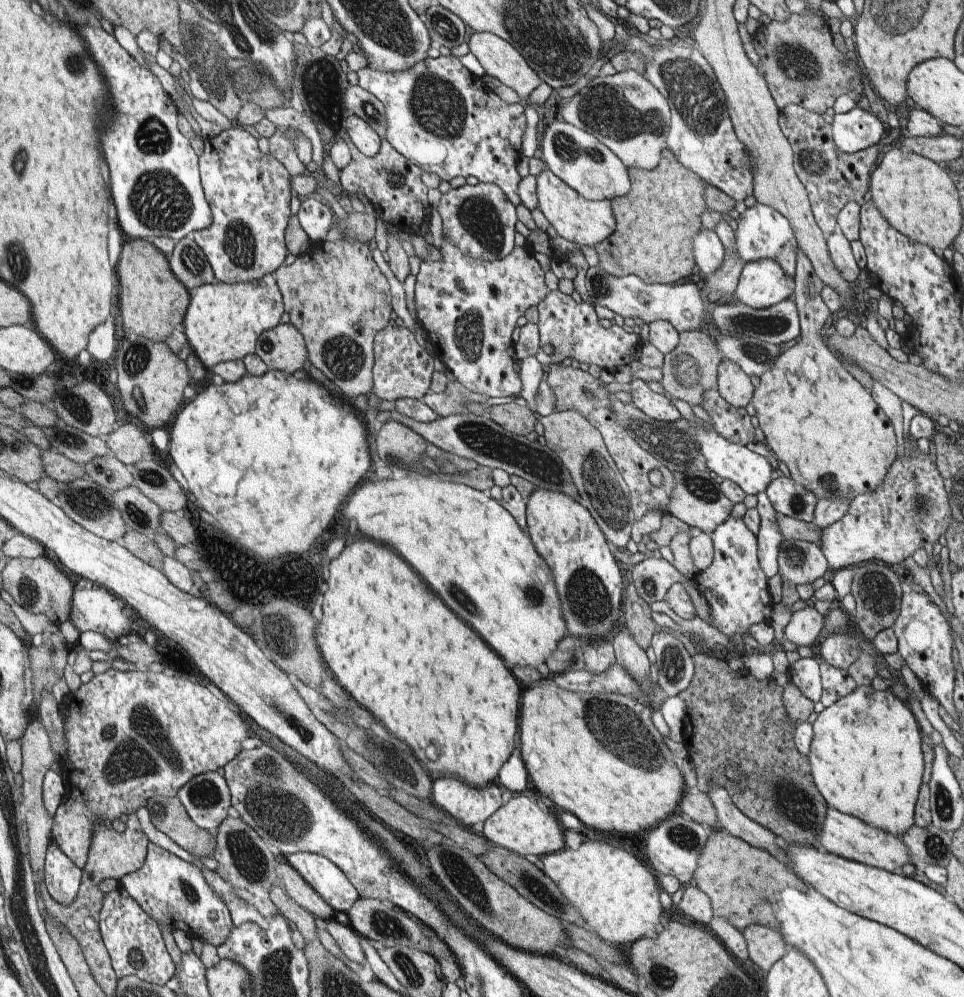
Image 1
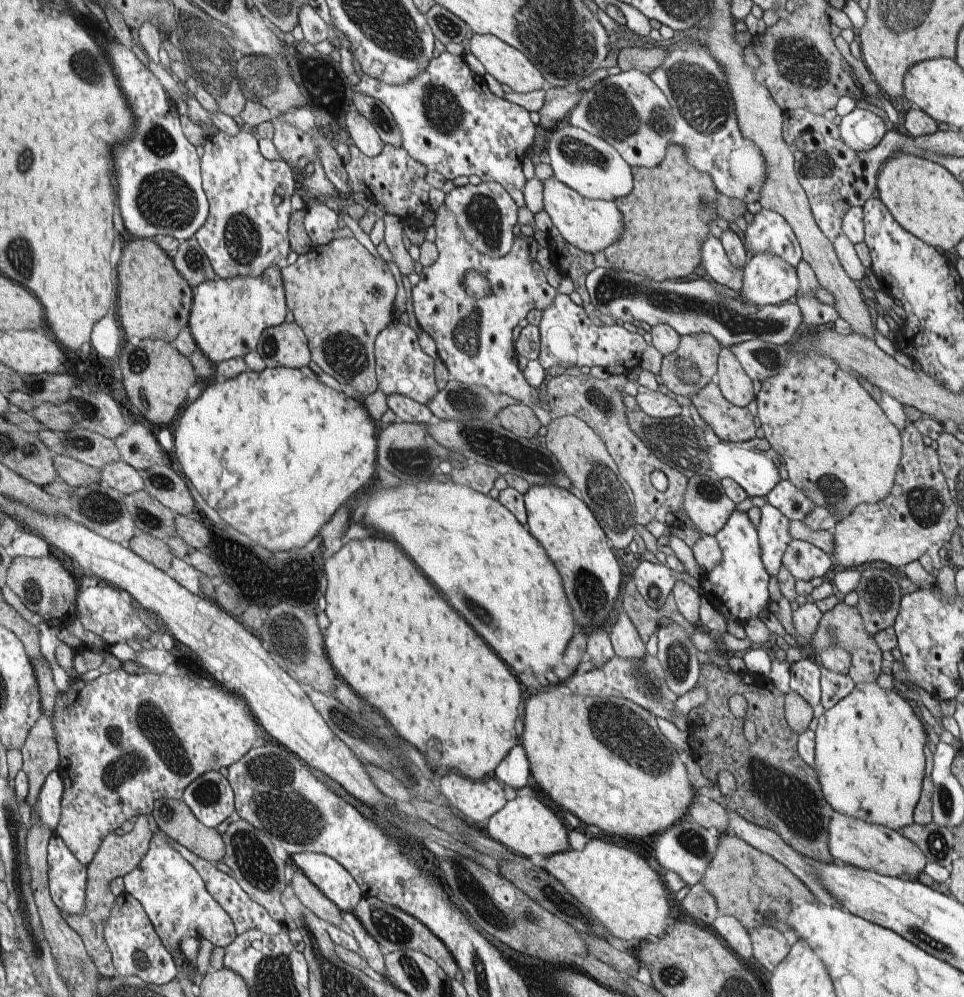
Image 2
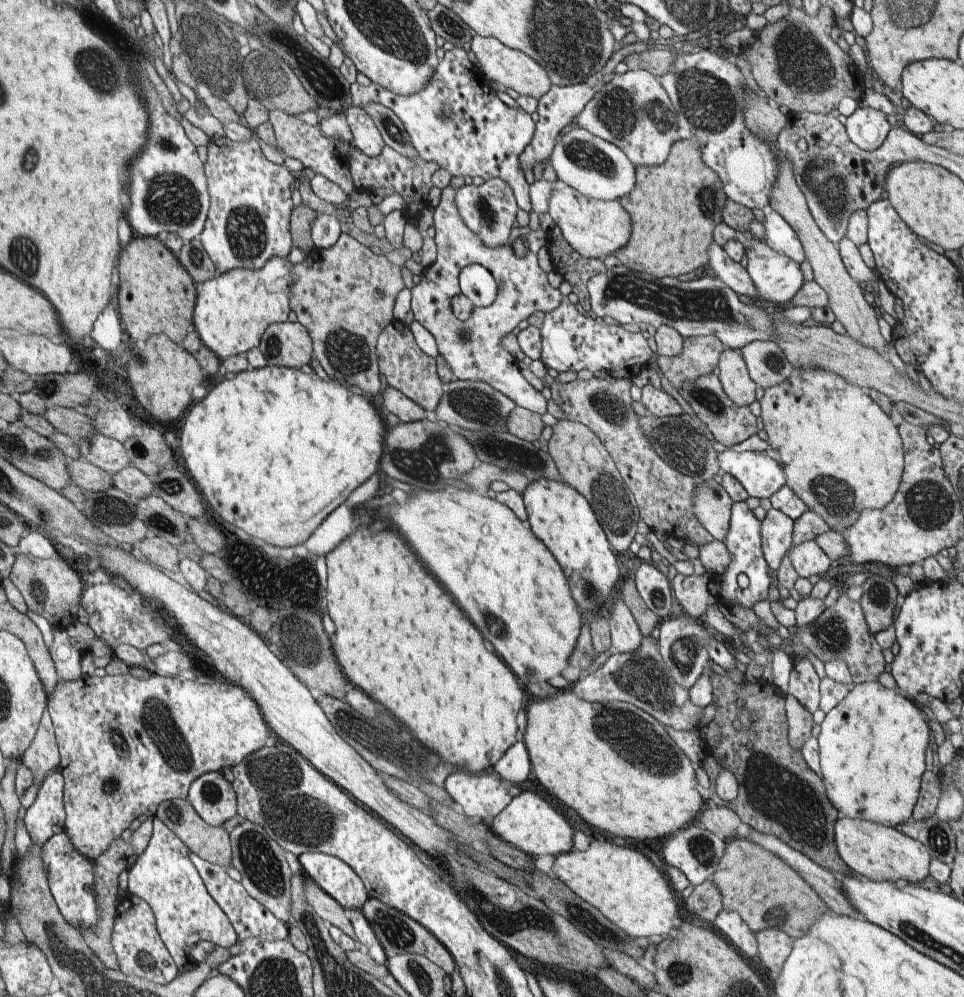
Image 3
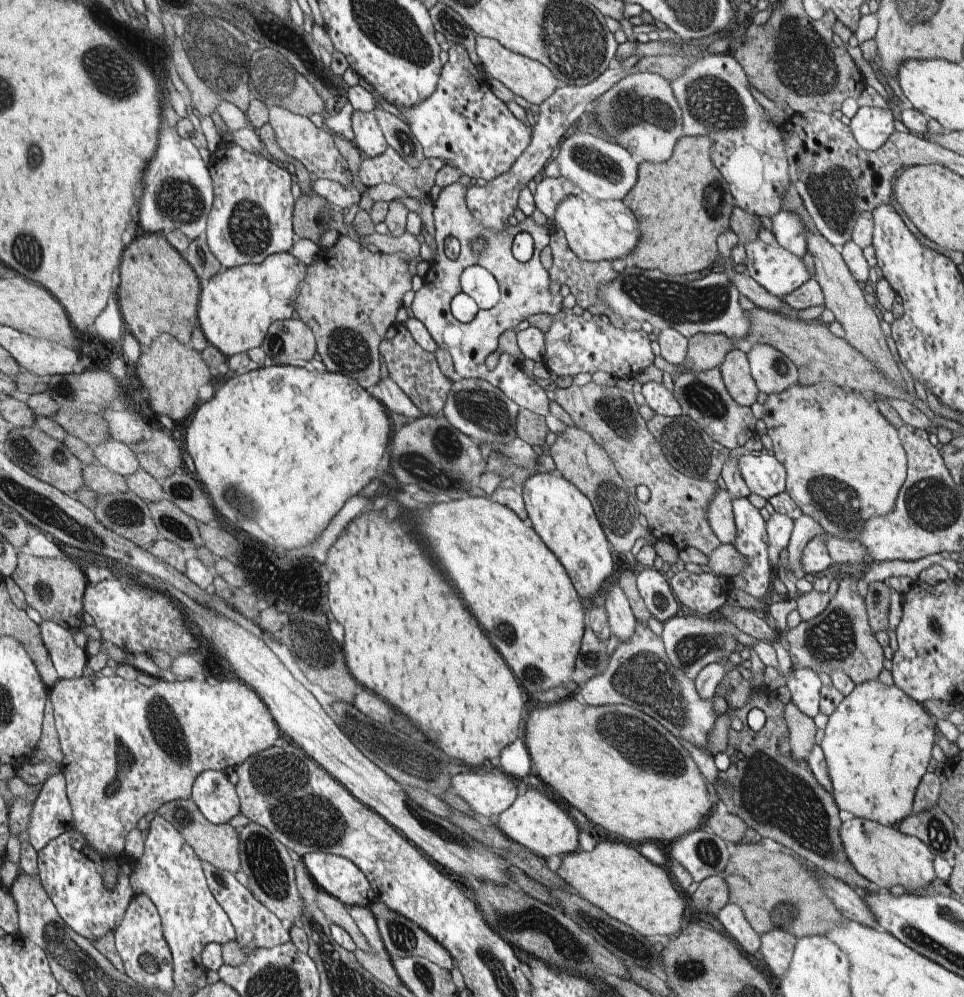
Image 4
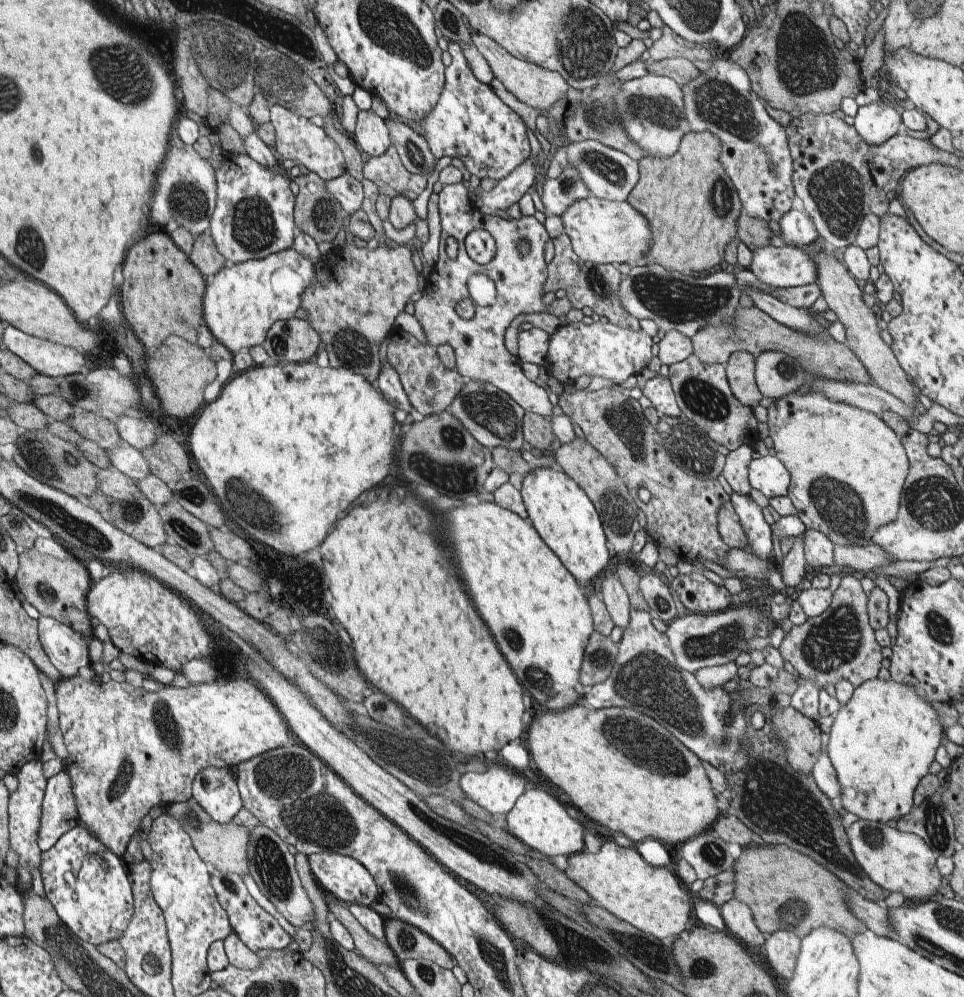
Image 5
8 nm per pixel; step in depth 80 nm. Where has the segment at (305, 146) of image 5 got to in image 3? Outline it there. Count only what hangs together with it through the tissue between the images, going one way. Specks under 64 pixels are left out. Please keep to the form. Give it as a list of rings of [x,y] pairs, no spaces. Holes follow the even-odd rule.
[[[280,109],[269,111],[269,120],[275,132],[277,146],[285,157],[301,160],[303,168],[310,168],[315,174],[326,176],[348,194],[354,192],[356,184],[349,169],[349,160],[337,149],[336,138],[328,138],[319,125],[308,125],[298,119],[297,115],[288,114]]]

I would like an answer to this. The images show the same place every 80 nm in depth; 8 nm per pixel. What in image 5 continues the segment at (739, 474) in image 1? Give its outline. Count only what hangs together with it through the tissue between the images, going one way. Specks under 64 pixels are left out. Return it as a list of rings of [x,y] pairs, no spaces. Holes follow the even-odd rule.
[[[767,455],[751,459],[749,481],[752,488],[760,490],[771,499],[787,496],[791,477],[789,470],[777,456]]]

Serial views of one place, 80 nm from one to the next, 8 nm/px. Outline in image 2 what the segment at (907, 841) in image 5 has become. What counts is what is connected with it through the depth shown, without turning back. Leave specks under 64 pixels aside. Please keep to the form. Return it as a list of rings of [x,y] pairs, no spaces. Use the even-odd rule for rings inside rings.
[[[835,812],[828,825],[828,846],[836,862],[850,865],[865,871],[872,871],[887,877],[908,874],[911,880],[918,877],[929,863],[920,847],[899,831],[884,825],[855,819]]]

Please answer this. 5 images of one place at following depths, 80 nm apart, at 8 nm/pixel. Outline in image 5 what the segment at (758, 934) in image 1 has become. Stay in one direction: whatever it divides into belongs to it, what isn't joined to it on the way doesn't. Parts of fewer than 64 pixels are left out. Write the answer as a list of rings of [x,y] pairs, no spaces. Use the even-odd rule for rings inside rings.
[[[781,930],[766,935],[764,946],[761,950],[766,955],[768,964],[780,974],[790,980],[795,971],[796,961],[801,951],[801,936],[794,931]]]

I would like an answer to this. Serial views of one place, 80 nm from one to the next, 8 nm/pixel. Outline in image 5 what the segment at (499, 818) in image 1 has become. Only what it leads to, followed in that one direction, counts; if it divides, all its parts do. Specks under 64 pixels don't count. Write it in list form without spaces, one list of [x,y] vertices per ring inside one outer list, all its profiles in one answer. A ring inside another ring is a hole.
[[[535,787],[524,791],[515,802],[514,808],[506,814],[505,822],[510,834],[531,849],[538,850],[540,855],[546,858],[558,856],[558,854],[568,857],[585,848],[585,828],[568,815],[566,807],[556,797],[542,788]]]

